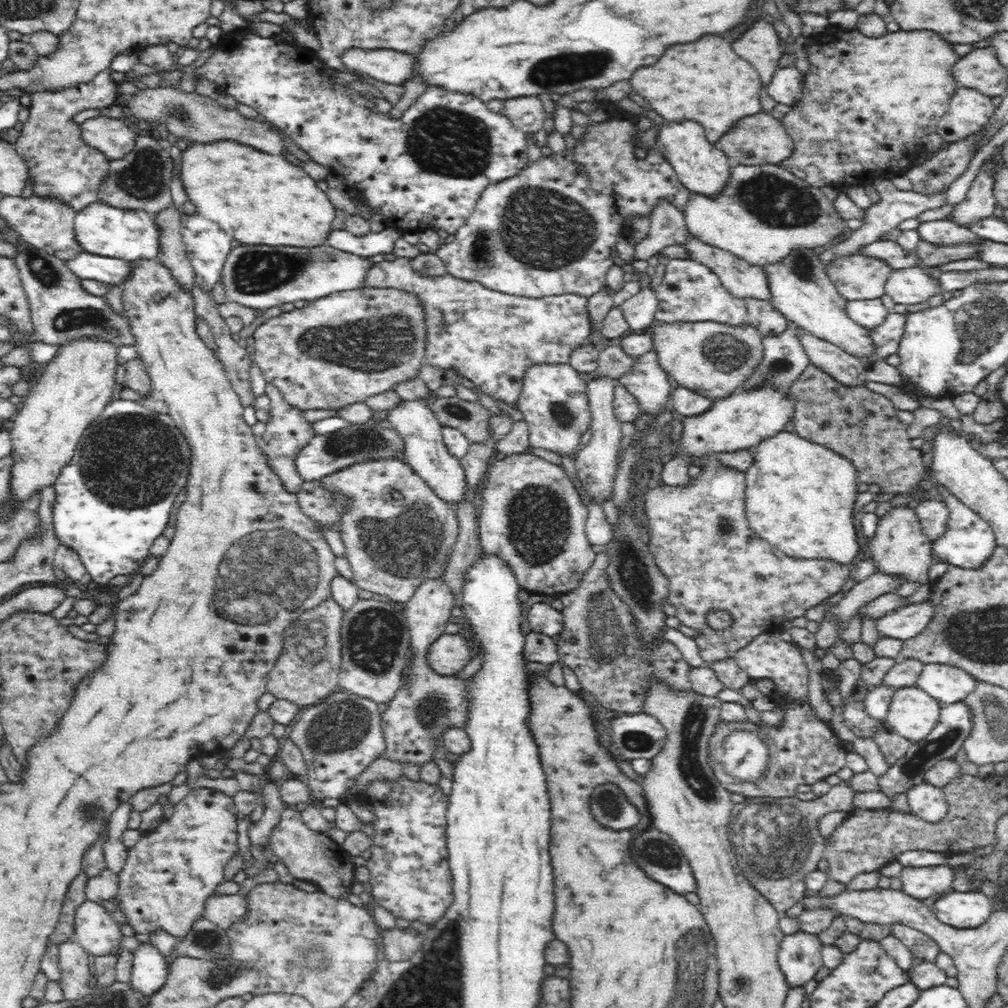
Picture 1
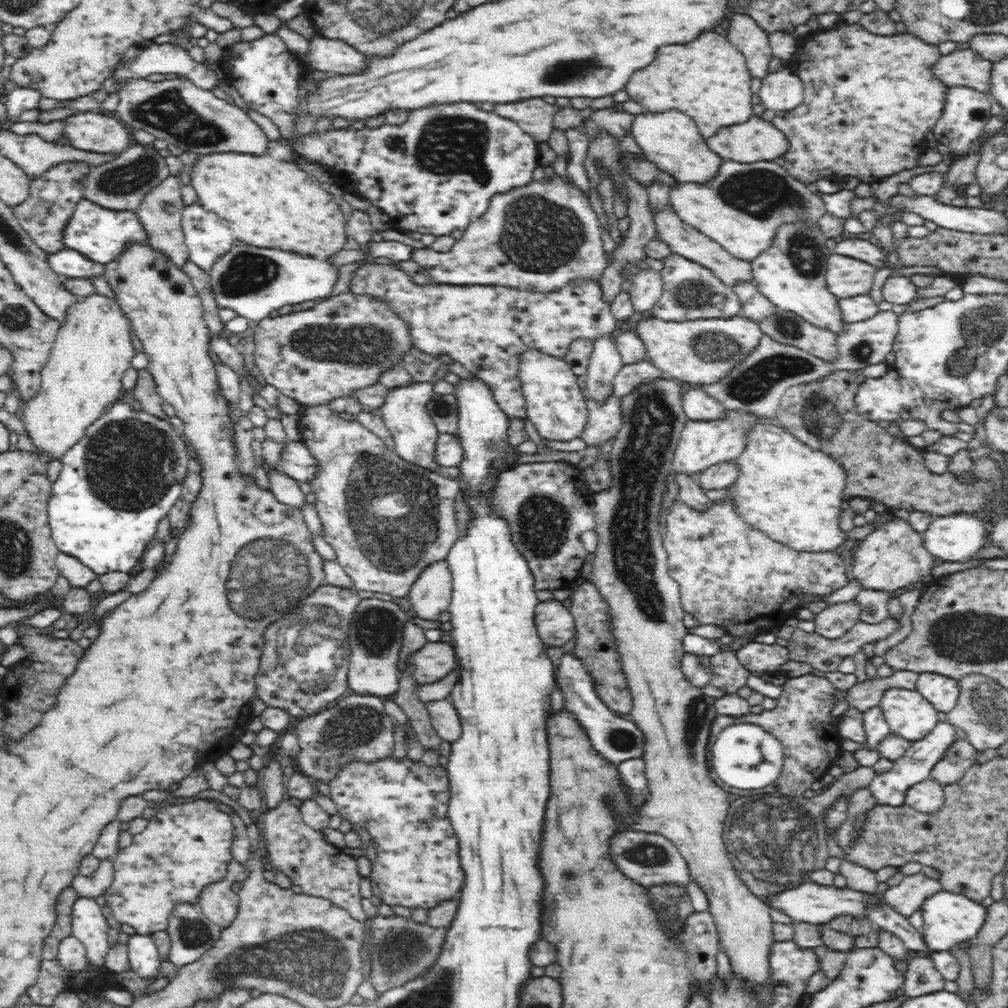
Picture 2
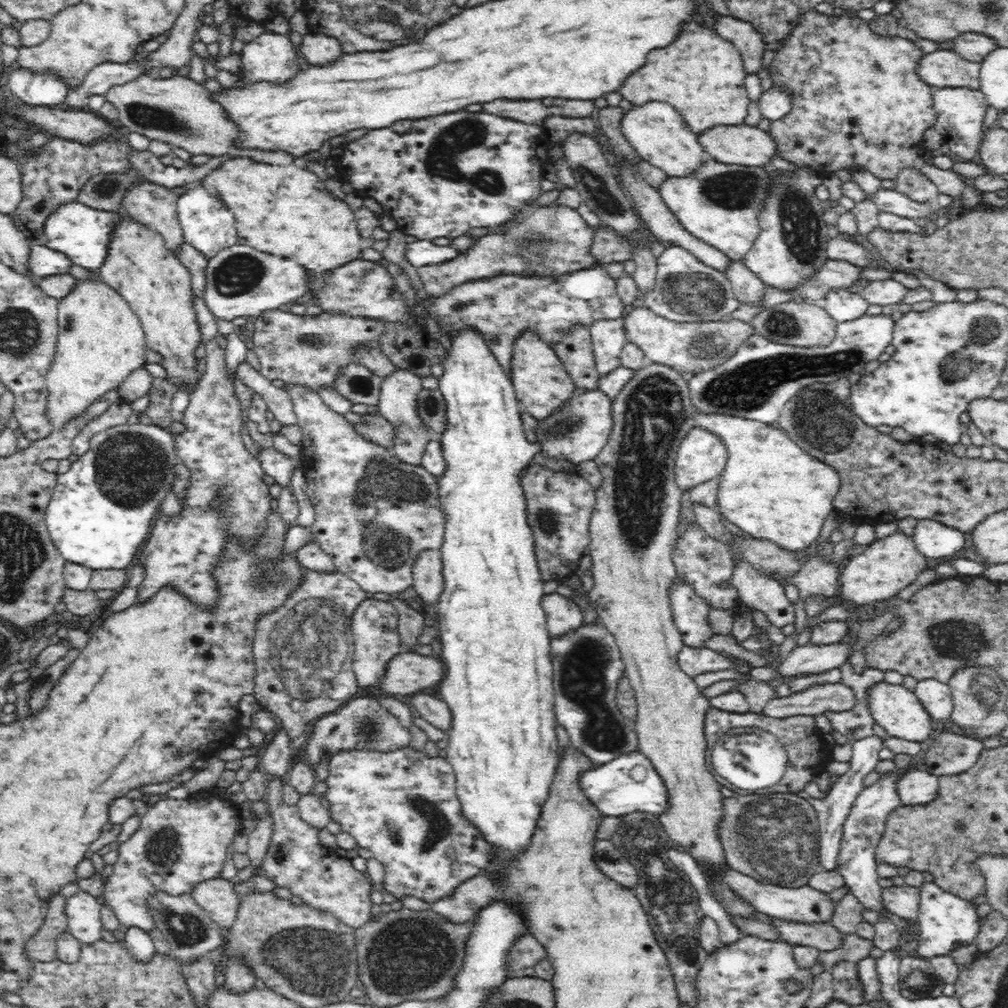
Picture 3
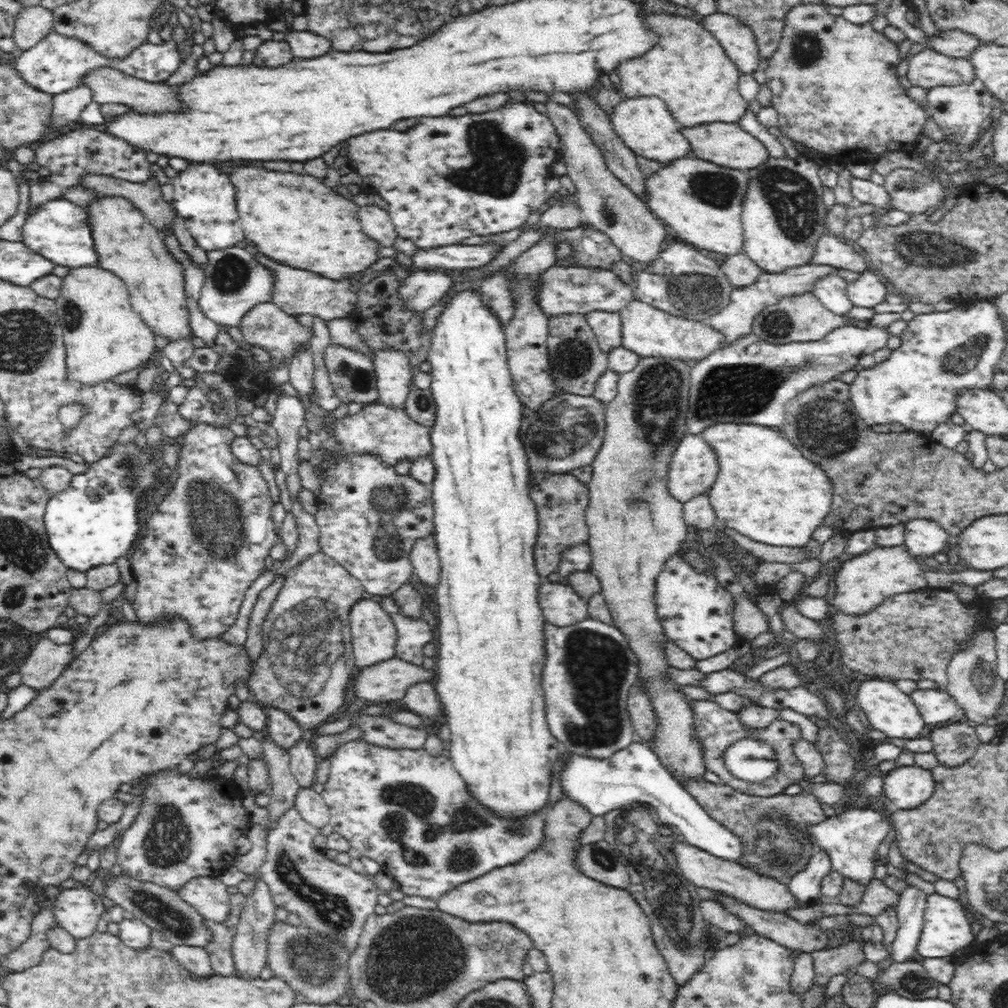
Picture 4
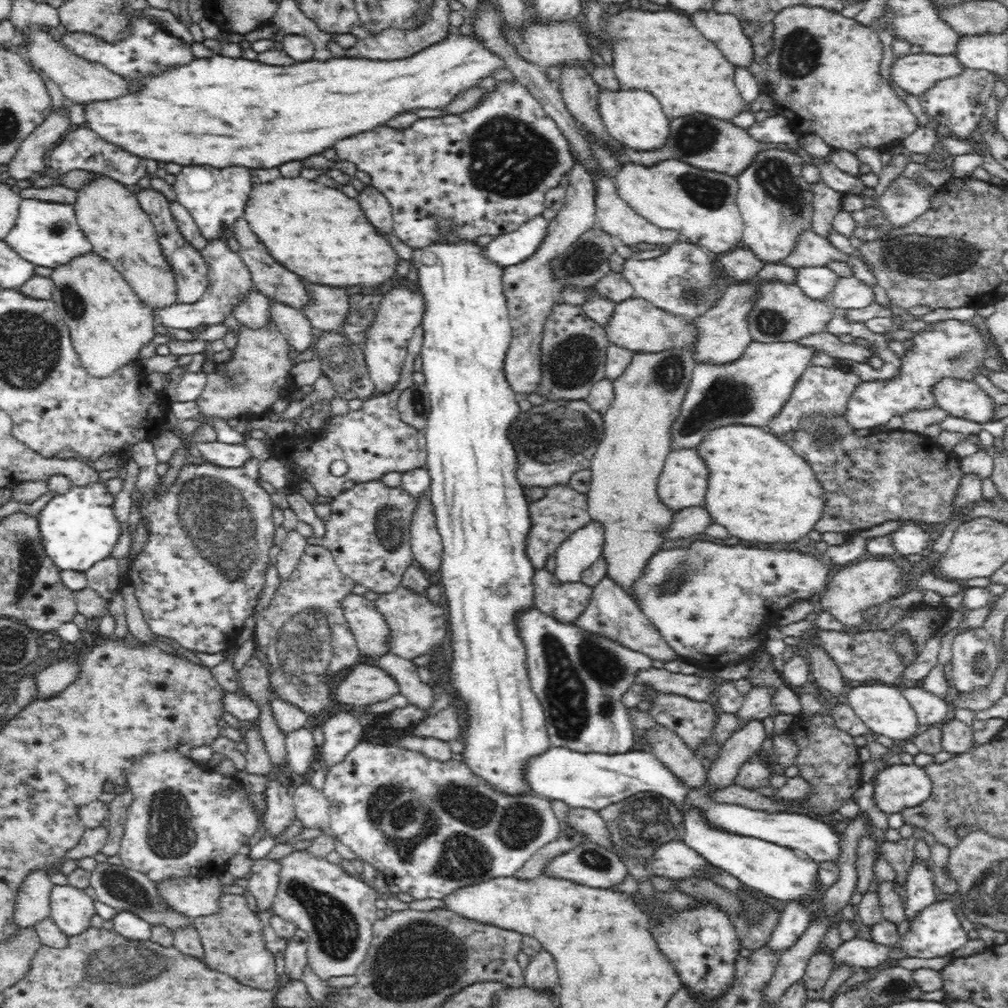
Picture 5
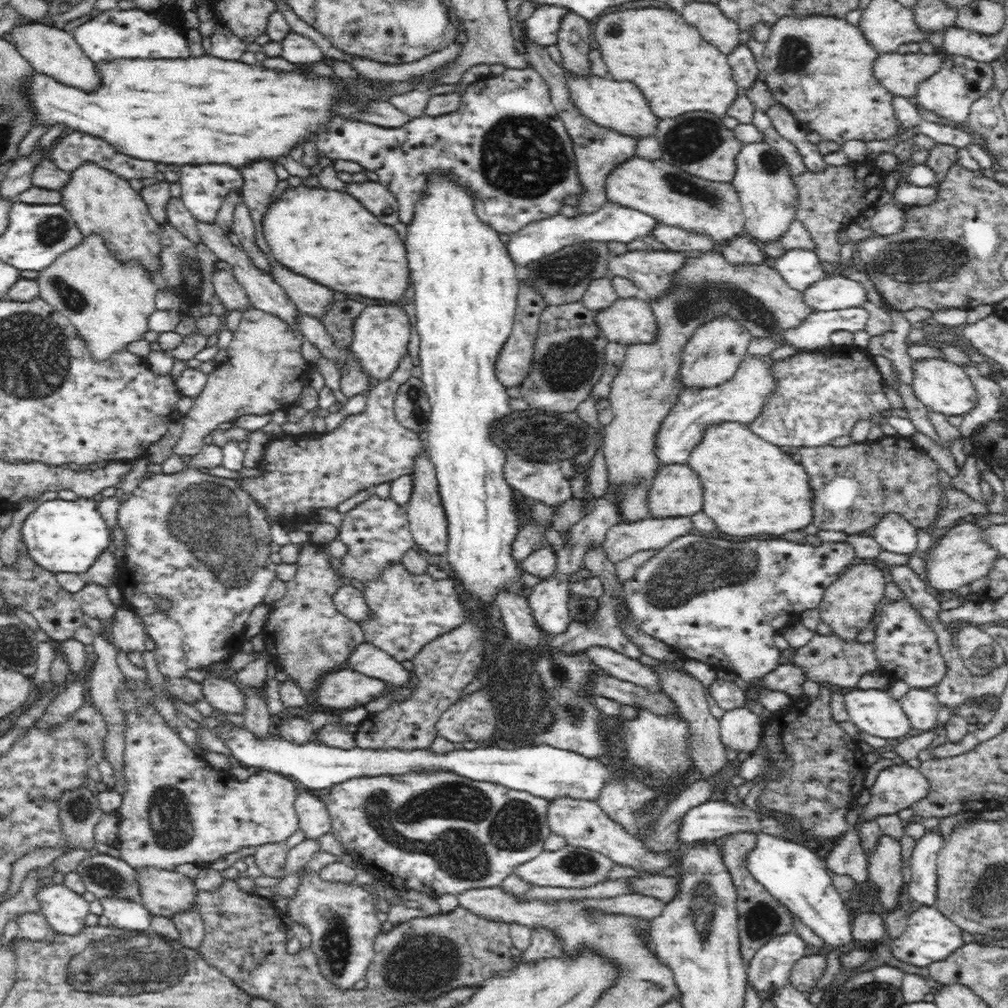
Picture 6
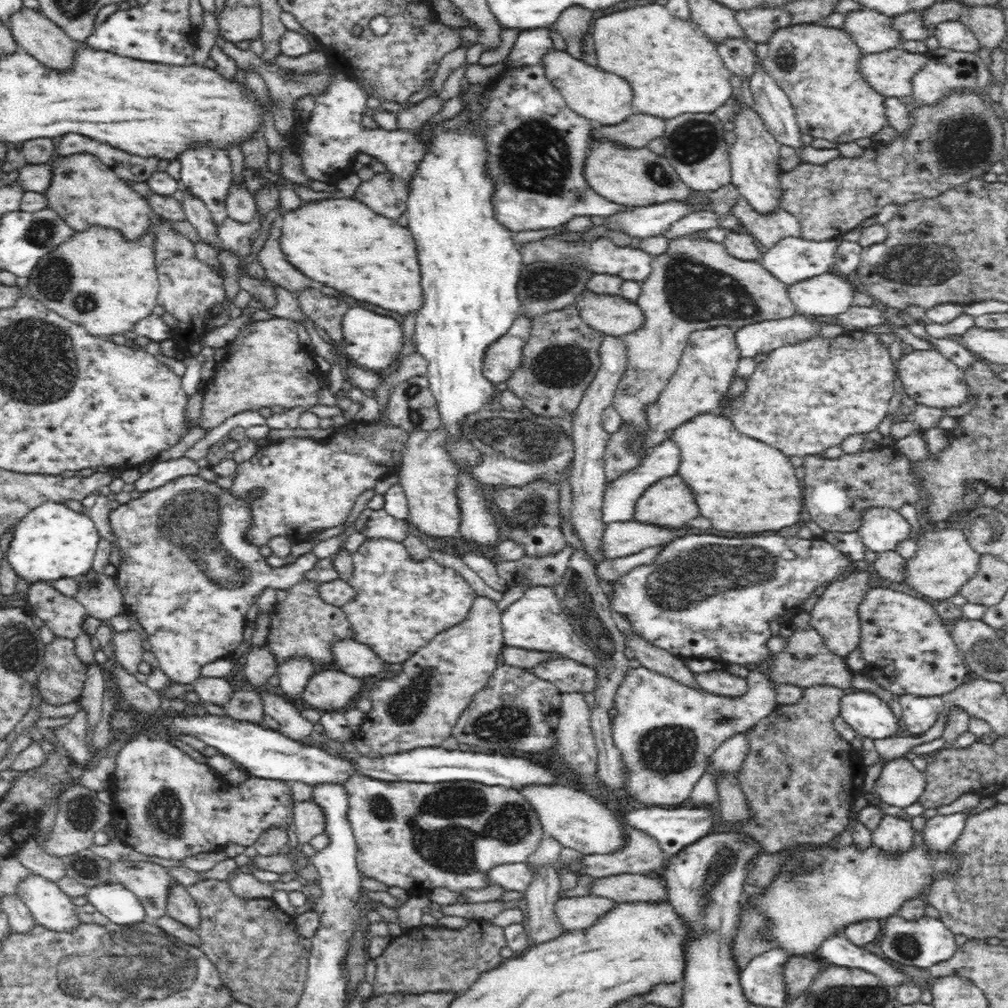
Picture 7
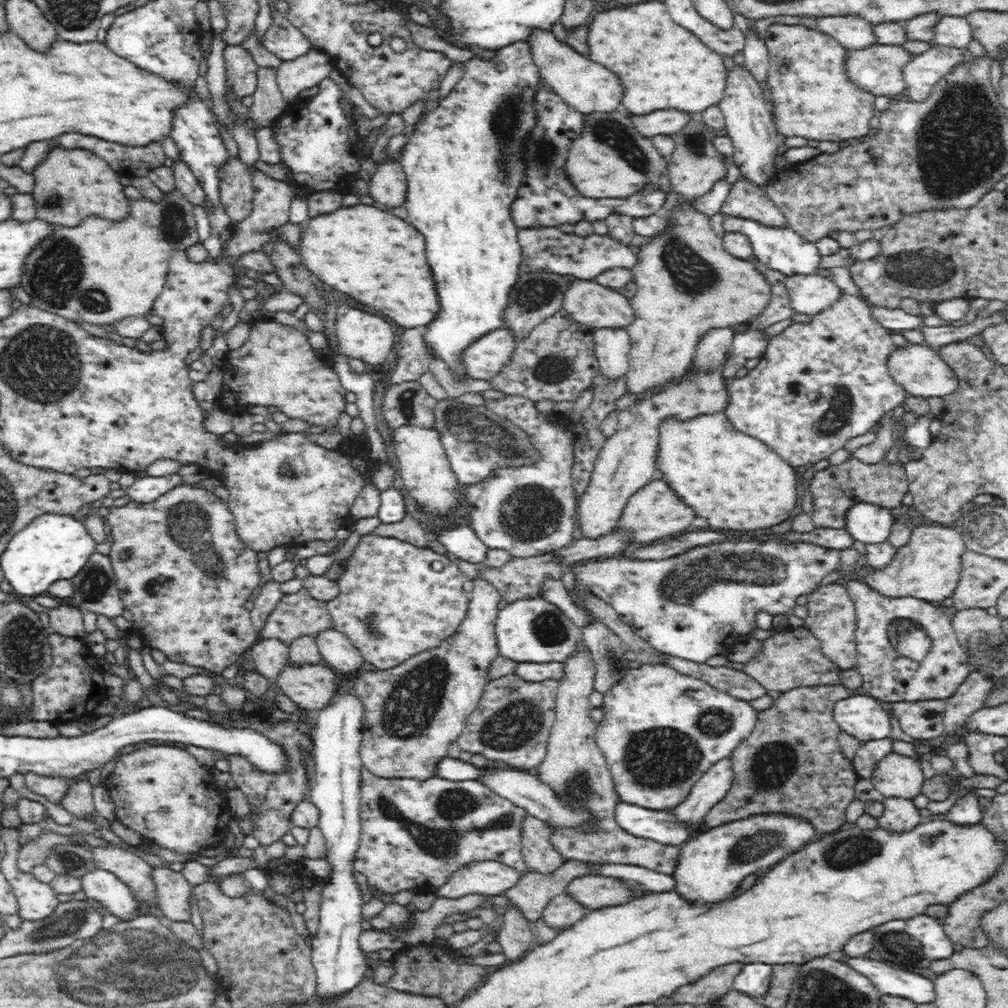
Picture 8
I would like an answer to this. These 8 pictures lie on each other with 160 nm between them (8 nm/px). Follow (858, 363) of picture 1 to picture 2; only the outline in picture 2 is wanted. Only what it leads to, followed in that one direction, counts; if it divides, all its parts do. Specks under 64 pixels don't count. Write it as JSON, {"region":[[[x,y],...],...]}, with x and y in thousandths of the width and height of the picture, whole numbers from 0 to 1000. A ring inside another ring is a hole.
{"region":[[[772,307],[752,320],[757,331],[776,341],[785,341],[803,351],[811,352],[812,356],[819,360],[826,360],[830,356],[830,333],[826,328],[808,323],[791,312]]]}

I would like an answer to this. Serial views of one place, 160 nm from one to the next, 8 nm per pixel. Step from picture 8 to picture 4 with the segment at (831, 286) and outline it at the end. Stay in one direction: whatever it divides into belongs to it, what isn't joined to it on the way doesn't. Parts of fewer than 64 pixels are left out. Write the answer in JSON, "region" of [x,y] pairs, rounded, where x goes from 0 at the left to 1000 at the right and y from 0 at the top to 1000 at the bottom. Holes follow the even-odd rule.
{"region":[[[863,268],[852,271],[850,277],[842,280],[840,284],[840,295],[848,304],[867,306],[877,300],[882,292],[879,281],[874,279],[869,270]]]}

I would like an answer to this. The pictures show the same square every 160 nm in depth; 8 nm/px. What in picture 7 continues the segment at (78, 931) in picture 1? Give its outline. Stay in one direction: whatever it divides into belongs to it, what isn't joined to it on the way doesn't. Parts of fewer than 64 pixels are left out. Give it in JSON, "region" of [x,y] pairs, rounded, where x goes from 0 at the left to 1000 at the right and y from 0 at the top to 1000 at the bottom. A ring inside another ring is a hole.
{"region":[[[37,868],[22,871],[15,887],[27,899],[36,918],[65,925],[79,918],[74,907],[76,899],[54,875]]]}

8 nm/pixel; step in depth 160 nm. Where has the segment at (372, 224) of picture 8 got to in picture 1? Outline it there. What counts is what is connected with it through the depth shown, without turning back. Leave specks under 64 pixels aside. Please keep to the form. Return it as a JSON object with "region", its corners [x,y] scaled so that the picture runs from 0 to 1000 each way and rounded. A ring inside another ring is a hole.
{"region":[[[212,141],[212,145],[187,145],[184,149],[180,150],[178,179],[181,181],[183,189],[188,200],[192,200],[195,210],[208,218],[214,218],[216,216],[216,222],[220,224],[220,228],[224,228],[230,236],[234,236],[236,240],[240,240],[241,243],[266,243],[266,244],[315,244],[321,243],[322,239],[326,236],[326,231],[329,230],[327,224],[329,224],[329,218],[331,218],[331,210],[333,207],[325,198],[322,190],[319,190],[315,187],[313,181],[301,170],[301,166],[296,166],[285,157],[280,157],[278,154],[270,155],[270,153],[260,153],[248,145],[238,145],[234,141]]]}

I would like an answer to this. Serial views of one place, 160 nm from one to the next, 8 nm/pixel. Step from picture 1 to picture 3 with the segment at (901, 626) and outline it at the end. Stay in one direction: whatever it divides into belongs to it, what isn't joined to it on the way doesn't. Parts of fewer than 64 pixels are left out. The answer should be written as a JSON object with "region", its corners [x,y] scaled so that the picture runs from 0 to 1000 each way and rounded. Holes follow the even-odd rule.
{"region":[[[835,636],[825,640],[810,640],[804,637],[797,641],[790,640],[769,664],[777,675],[833,664],[842,655],[844,642],[845,639]]]}

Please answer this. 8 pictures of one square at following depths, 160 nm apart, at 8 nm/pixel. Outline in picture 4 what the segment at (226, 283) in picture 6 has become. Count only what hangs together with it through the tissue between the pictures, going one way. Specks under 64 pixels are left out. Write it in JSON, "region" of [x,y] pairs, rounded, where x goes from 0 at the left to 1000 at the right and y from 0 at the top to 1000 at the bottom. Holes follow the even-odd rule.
{"region":[[[271,299],[256,301],[256,304],[248,308],[240,316],[237,325],[244,340],[261,344],[275,360],[286,361],[289,352],[298,344],[307,344],[309,342],[308,336],[311,336],[311,327],[308,324],[300,322],[294,316],[294,313],[282,310]]]}

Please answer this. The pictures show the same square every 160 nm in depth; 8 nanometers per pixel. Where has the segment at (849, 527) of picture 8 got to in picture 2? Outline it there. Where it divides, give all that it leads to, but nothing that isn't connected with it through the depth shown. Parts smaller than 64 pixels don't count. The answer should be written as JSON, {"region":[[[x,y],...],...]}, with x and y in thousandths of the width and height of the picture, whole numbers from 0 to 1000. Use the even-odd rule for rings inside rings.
{"region":[[[961,508],[928,512],[914,531],[921,548],[938,558],[956,559],[980,540],[976,516]]]}

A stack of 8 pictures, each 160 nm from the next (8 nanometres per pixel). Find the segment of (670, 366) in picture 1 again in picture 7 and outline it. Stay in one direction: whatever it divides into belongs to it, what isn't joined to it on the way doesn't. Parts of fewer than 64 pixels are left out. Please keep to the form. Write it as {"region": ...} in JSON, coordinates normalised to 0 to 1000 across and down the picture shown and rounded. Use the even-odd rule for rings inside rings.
{"region":[[[581,286],[567,303],[583,323],[599,332],[617,334],[638,320],[634,304],[616,292],[597,292]]]}

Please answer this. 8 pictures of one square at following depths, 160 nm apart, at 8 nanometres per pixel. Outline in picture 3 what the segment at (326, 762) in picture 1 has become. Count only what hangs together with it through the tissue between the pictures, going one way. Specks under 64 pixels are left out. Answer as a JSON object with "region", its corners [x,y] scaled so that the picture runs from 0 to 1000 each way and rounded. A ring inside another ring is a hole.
{"region":[[[353,690],[335,701],[329,708],[315,712],[309,721],[309,730],[304,740],[306,760],[313,762],[318,754],[325,756],[336,745],[365,744],[388,746],[405,741],[408,735],[406,724],[401,724],[397,715],[379,700],[376,694]]]}

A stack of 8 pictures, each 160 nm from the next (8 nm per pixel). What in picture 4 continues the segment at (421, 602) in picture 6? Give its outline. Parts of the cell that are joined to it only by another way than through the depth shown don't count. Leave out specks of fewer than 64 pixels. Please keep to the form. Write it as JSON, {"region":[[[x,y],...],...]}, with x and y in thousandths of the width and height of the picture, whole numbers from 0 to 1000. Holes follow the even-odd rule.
{"region":[[[380,592],[378,601],[387,610],[394,626],[394,639],[392,653],[399,654],[413,660],[419,660],[421,649],[419,641],[429,637],[429,623],[421,615],[409,615],[409,613],[397,610],[396,602],[389,593]]]}

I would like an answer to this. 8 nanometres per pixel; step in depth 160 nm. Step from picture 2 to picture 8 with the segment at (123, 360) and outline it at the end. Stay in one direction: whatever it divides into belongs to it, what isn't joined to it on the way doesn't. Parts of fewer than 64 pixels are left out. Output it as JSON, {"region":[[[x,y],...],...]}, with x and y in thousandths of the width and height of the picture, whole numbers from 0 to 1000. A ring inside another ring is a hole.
{"region":[[[177,187],[162,190],[161,198],[147,196],[128,198],[128,208],[123,217],[110,219],[97,213],[86,214],[72,225],[55,223],[24,258],[21,283],[31,296],[31,304],[58,312],[73,319],[95,322],[111,321],[125,314],[144,314],[153,299],[163,288],[167,274],[168,258],[174,251],[184,250],[197,239],[192,219],[192,200]]]}

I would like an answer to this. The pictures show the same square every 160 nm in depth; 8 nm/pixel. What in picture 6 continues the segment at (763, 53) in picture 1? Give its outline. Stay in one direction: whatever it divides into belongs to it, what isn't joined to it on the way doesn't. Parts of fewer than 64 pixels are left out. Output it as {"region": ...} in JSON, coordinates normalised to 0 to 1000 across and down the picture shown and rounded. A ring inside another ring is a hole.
{"region":[[[687,1],[674,10],[681,22],[694,30],[700,42],[708,44],[718,54],[723,55],[734,44],[733,24],[716,14],[709,3]]]}

